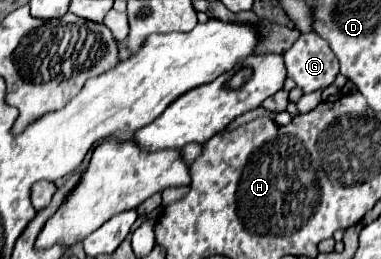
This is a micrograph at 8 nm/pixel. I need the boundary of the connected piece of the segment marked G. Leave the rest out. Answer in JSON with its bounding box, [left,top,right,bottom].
[285,32,339,94]

